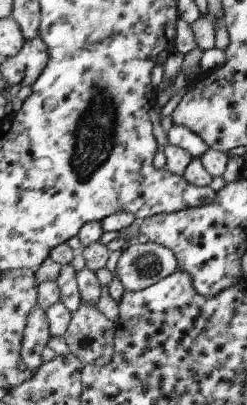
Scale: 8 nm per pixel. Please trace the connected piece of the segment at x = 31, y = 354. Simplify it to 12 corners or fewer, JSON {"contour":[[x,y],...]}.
{"contour":[[32,309],[23,332],[22,362],[36,372],[50,333],[45,310]]}

